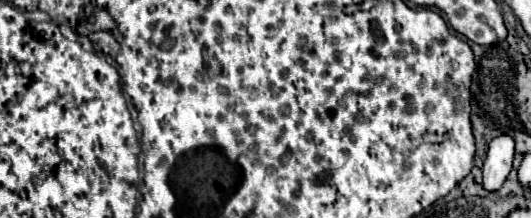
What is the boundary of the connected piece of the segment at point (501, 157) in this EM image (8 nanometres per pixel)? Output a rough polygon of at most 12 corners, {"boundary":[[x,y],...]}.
{"boundary":[[492,139],[484,159],[486,191],[498,191],[512,171],[514,139]]}

